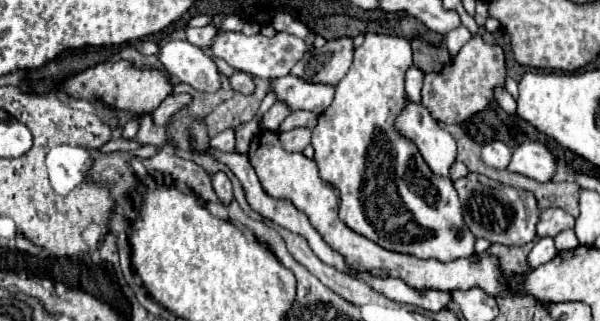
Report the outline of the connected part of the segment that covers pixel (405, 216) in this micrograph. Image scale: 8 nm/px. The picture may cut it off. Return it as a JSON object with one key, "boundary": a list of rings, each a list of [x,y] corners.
{"boundary":[[[366,34],[364,44],[354,52],[348,74],[336,84],[334,102],[318,116],[318,124],[312,130],[314,162],[320,170],[320,178],[340,190],[340,220],[356,234],[366,236],[386,250],[414,254],[418,258],[436,258],[442,262],[468,258],[474,254],[474,234],[462,220],[462,208],[452,180],[434,176],[434,172],[426,168],[418,148],[394,130],[394,118],[406,102],[404,72],[410,66],[412,48],[408,38]]]}

